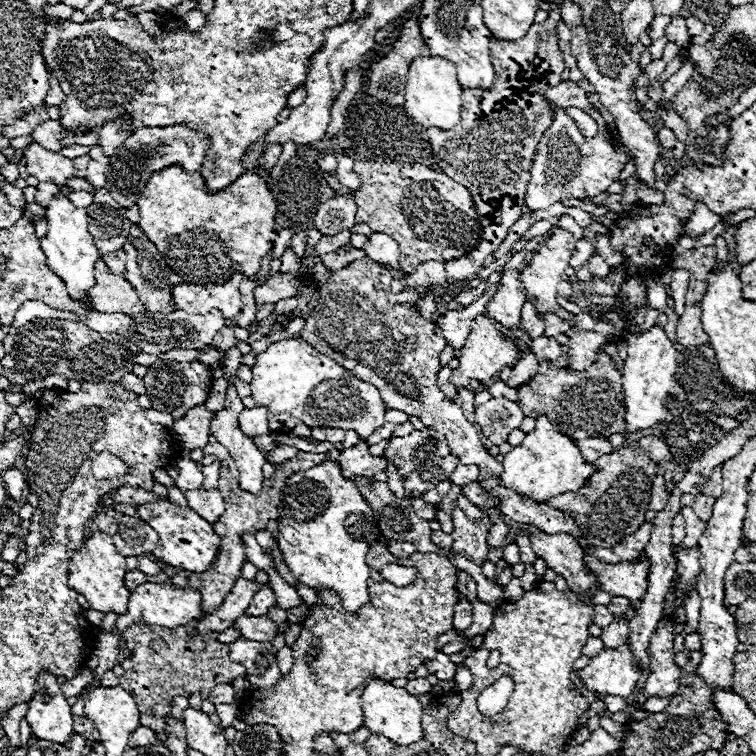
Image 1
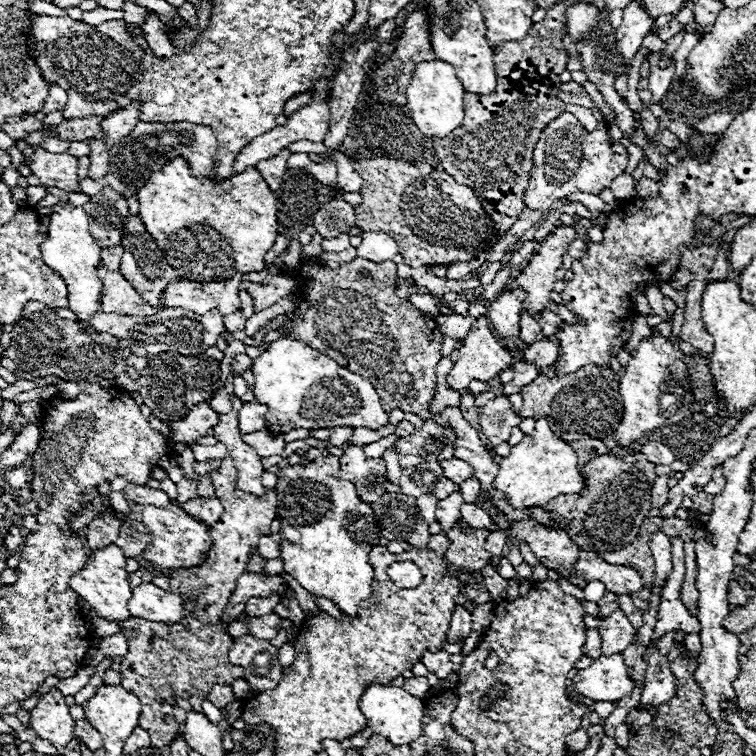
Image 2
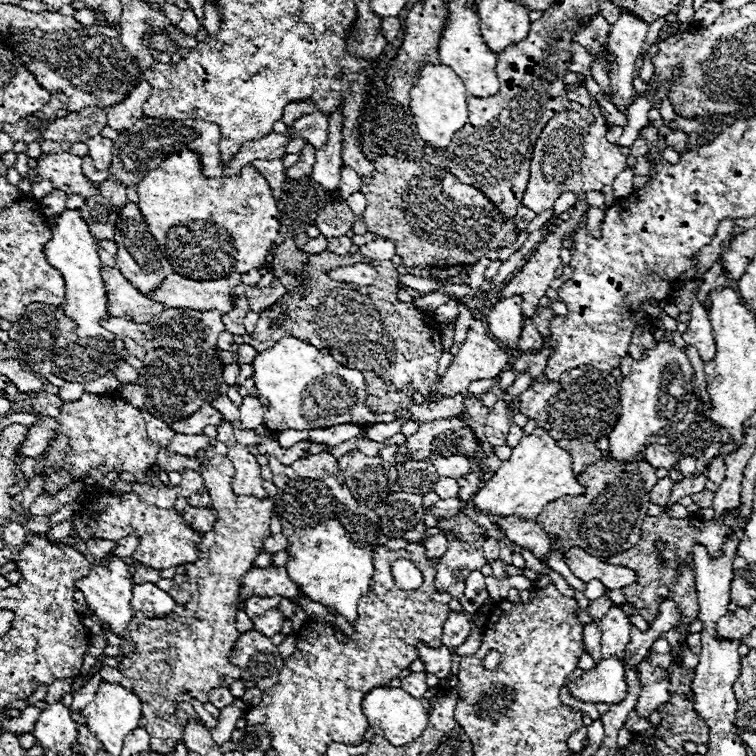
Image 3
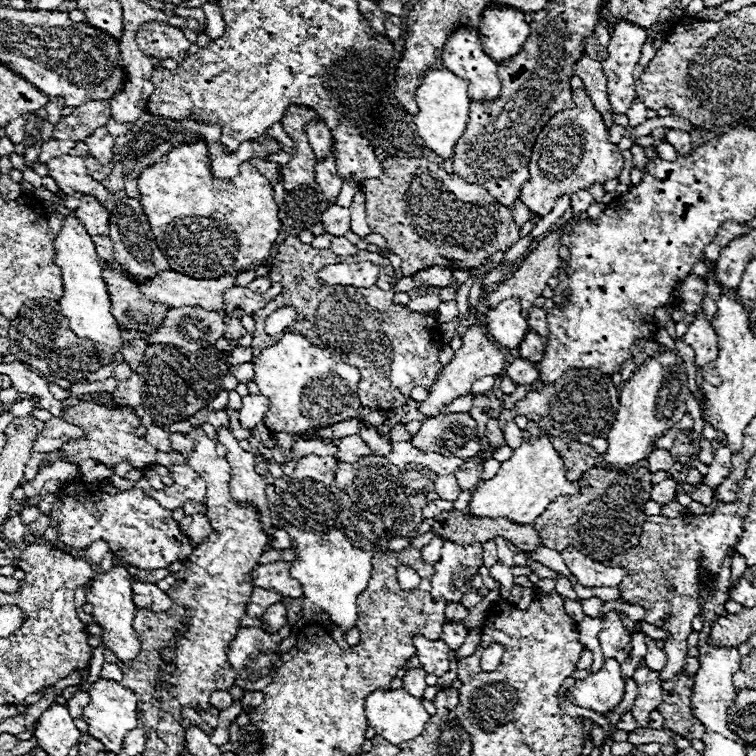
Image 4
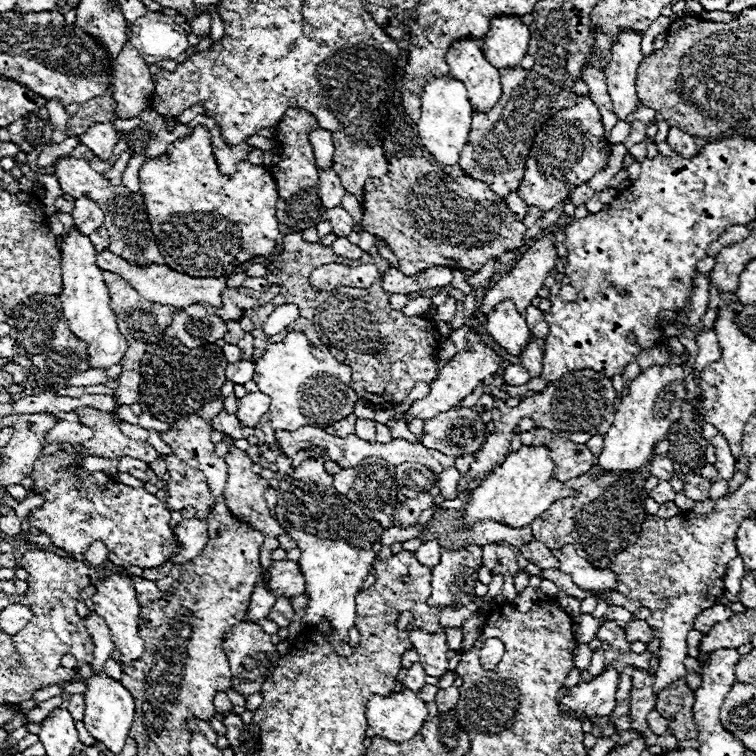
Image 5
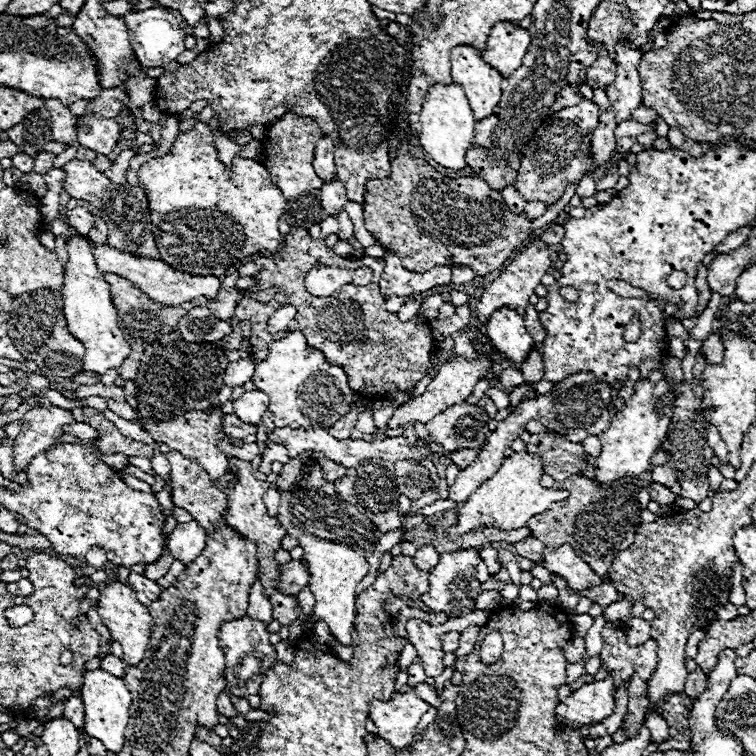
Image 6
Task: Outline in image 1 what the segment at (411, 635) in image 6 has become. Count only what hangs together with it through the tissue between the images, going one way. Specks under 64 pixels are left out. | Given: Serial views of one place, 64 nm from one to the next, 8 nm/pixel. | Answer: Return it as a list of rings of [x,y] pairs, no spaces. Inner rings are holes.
[[[438,652],[436,658],[428,660],[426,668],[428,668],[428,672],[434,674],[438,680],[450,680],[450,678],[454,678],[454,674],[456,674],[456,664],[454,664],[444,652]]]

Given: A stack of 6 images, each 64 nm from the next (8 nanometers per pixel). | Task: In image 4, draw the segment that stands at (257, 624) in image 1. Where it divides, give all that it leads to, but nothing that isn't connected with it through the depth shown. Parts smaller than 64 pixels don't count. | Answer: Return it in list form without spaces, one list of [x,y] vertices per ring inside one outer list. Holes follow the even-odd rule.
[[[280,602],[280,604],[272,604],[272,608],[268,608],[268,612],[264,612],[262,616],[264,624],[270,628],[270,634],[274,634],[276,630],[280,630],[282,626],[288,624],[288,618],[286,618],[286,606]]]

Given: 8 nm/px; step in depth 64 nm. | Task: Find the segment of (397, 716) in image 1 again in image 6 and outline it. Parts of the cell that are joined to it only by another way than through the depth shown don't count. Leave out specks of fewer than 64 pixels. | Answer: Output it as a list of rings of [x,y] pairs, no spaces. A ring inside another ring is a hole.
[[[410,690],[404,694],[396,692],[388,702],[372,700],[368,716],[376,726],[376,736],[388,740],[394,748],[404,748],[412,742],[416,726],[428,708],[430,704]]]

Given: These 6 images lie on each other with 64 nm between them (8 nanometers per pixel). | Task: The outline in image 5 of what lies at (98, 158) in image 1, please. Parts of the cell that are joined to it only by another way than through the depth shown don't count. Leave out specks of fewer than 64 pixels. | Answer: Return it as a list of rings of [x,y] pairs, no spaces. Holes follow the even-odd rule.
[[[96,122],[96,124],[88,126],[88,130],[78,140],[88,150],[92,150],[94,156],[108,160],[112,156],[112,150],[114,150],[118,138],[120,138],[120,134],[112,122]]]

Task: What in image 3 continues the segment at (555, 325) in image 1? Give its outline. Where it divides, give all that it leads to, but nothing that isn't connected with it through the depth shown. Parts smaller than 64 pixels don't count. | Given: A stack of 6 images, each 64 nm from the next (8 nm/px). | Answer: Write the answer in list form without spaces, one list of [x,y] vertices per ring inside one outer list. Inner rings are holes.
[[[538,308],[538,310],[532,314],[532,320],[534,320],[534,324],[536,324],[536,328],[538,328],[538,332],[540,332],[542,336],[548,336],[548,334],[550,334],[548,322],[550,322],[552,316],[554,316],[554,312],[552,312],[550,308]]]

